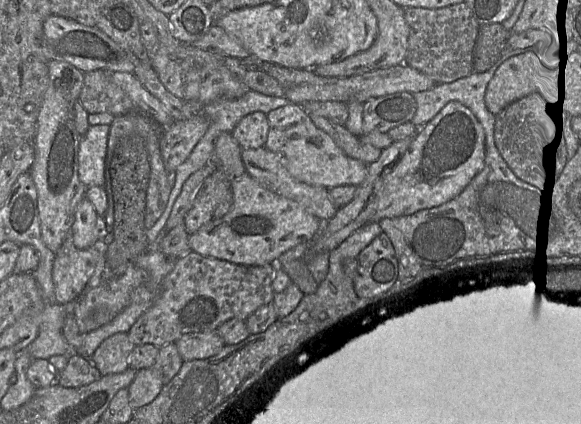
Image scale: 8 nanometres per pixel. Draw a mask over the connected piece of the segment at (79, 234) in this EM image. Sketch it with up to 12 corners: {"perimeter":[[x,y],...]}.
{"perimeter":[[86,197],[76,208],[71,237],[78,249],[100,245],[97,217]]}

